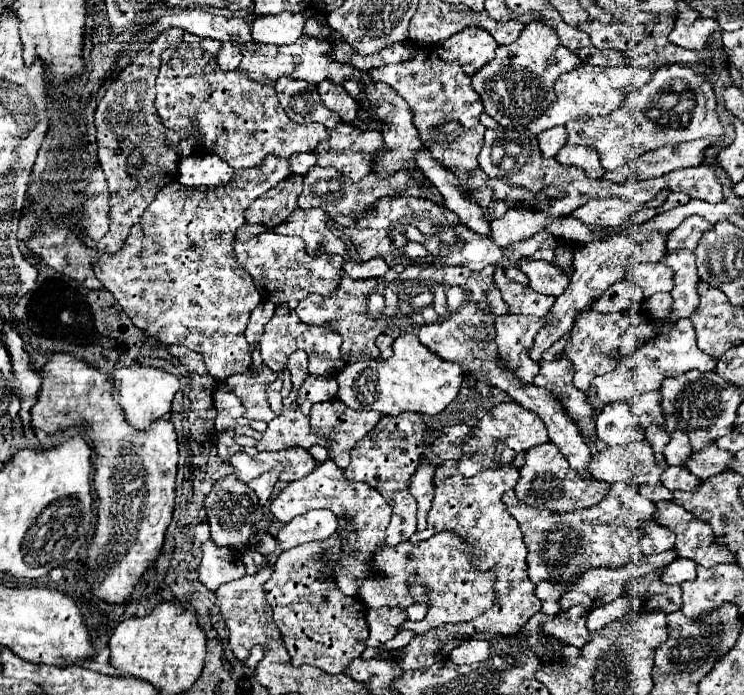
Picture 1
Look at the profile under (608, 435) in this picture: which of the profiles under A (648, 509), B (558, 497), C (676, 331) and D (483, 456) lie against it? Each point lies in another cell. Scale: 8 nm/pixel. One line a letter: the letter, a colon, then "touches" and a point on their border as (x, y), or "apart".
A: apart
B: apart
C: touches (618, 402)
D: apart

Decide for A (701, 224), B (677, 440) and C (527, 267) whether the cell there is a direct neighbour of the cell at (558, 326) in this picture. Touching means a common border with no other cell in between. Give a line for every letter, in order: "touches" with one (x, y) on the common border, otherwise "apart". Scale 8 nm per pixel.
A: touches (666, 242)
B: apart
C: touches (564, 289)

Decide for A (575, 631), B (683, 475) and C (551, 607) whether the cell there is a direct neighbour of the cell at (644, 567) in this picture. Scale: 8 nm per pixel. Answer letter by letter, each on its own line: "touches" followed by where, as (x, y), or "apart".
A: touches (576, 604)
B: apart
C: touches (567, 590)

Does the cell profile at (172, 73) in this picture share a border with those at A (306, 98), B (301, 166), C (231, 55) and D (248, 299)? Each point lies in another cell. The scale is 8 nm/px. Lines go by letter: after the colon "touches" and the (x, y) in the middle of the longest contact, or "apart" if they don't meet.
A: touches (290, 117)
B: touches (301, 151)
C: touches (222, 68)
D: touches (262, 160)

